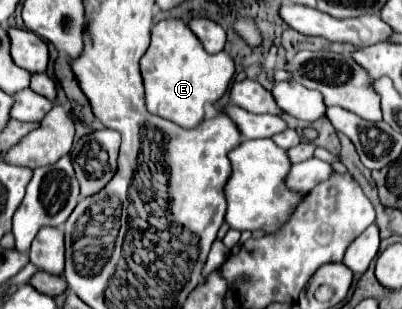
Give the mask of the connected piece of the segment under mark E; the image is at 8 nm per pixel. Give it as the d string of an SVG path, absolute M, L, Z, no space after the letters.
M166 18L154 24L152 42L140 60L150 114L172 120L182 128L196 128L204 120L204 106L218 102L230 88L236 68L228 52L208 54L196 34L180 18Z

